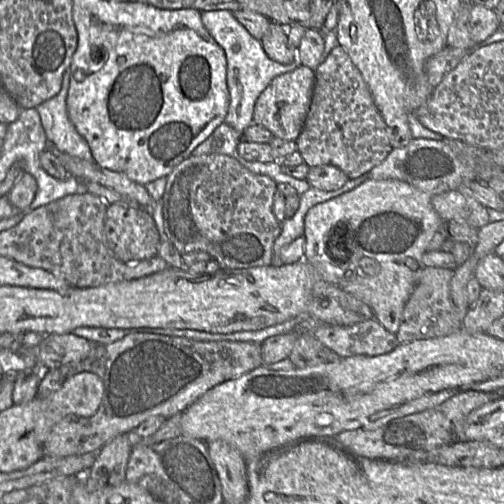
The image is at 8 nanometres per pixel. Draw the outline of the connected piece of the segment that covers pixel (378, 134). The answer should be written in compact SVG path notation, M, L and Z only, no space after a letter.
M336 45L314 70L311 104L300 135L297 151L309 167L334 165L349 179L368 173L393 149L391 130L377 109L361 72L341 45Z

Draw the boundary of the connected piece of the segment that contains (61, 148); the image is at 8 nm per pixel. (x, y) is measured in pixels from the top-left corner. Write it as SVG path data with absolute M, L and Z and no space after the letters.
M67 69L63 76L61 90L50 100L37 106L42 126L50 147L57 153L92 161L90 147L78 133L67 112L67 94L70 84L70 73Z

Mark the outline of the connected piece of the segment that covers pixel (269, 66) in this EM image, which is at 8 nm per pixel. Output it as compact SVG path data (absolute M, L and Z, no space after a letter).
M231 11L201 12L201 20L226 55L229 106L224 122L243 135L247 127L253 123L254 106L259 95L275 77L294 70L299 65L299 61L296 59L291 64L281 64L271 60L264 51L261 42L237 21Z

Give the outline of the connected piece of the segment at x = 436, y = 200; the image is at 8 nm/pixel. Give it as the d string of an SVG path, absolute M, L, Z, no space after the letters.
M457 189L431 195L431 204L444 222L466 224L477 231L491 222L488 208Z

